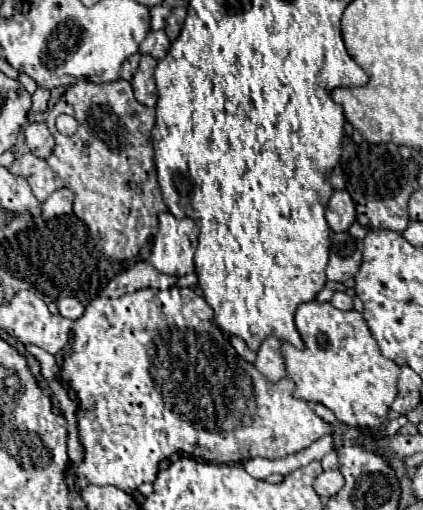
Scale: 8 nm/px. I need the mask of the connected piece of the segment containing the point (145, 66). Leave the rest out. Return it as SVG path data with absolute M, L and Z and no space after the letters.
M142 56L140 58L140 66L132 78L132 88L134 88L134 96L138 102L142 102L144 106L154 106L156 104L156 84L154 84L154 68L156 68L158 60L152 56Z

